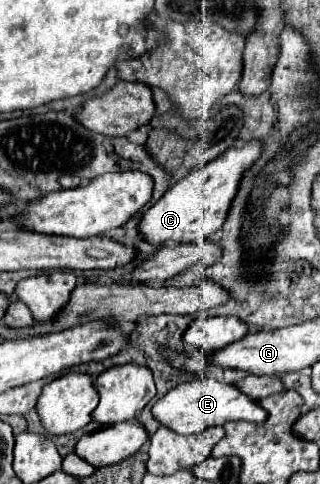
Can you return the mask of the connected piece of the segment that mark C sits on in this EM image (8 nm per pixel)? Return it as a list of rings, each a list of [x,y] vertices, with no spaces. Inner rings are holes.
[[[251,139],[243,147],[229,147],[229,151],[221,153],[211,163],[189,171],[183,179],[179,179],[167,193],[143,215],[139,223],[141,235],[151,243],[165,243],[165,241],[203,241],[215,235],[231,209],[231,203],[239,191],[243,175],[259,161],[263,155],[263,141]]]

